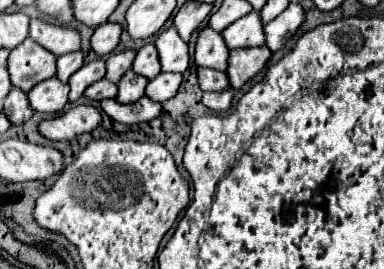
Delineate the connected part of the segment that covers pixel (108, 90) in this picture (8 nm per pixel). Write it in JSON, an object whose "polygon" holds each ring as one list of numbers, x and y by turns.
{"polygon":[[101,79,101,81,97,81,97,83,93,83,87,91,85,91,85,95,87,97,91,97,91,99,97,99,97,101,101,101,101,99,105,99,105,97,115,97,117,95,117,85,115,83,107,83,105,79]]}

